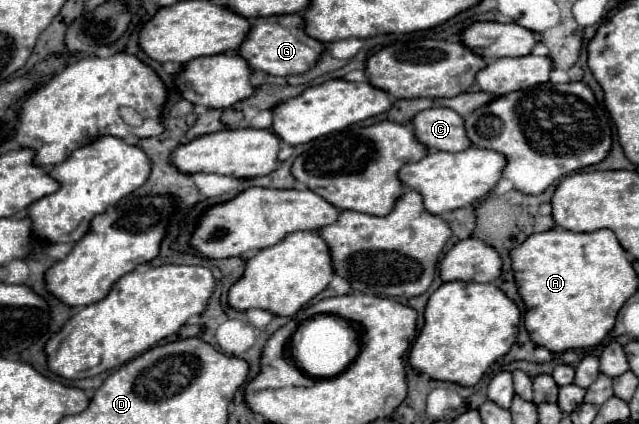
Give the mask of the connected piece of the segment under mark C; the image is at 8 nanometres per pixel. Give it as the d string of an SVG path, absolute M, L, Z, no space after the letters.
M433 107L421 110L413 120L413 134L427 150L445 150L445 152L461 152L471 146L463 118L445 107Z

